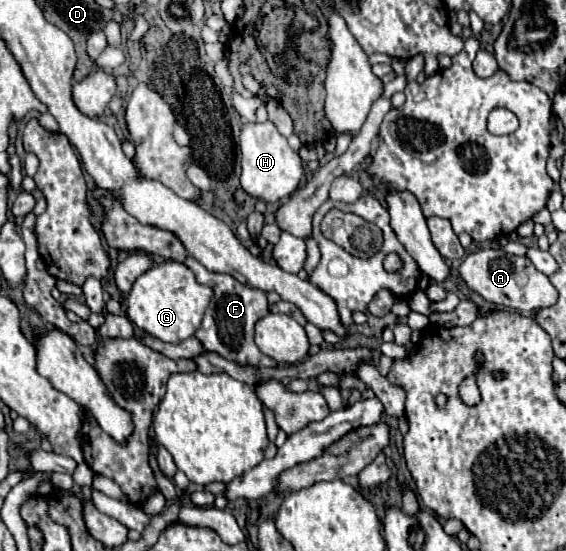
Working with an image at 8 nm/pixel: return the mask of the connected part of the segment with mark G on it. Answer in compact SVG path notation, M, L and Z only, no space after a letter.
M163 260L161 264L151 266L135 280L127 298L127 316L133 324L149 332L151 336L163 342L177 344L195 334L211 296L213 290L205 284L199 284L193 272L183 262Z

